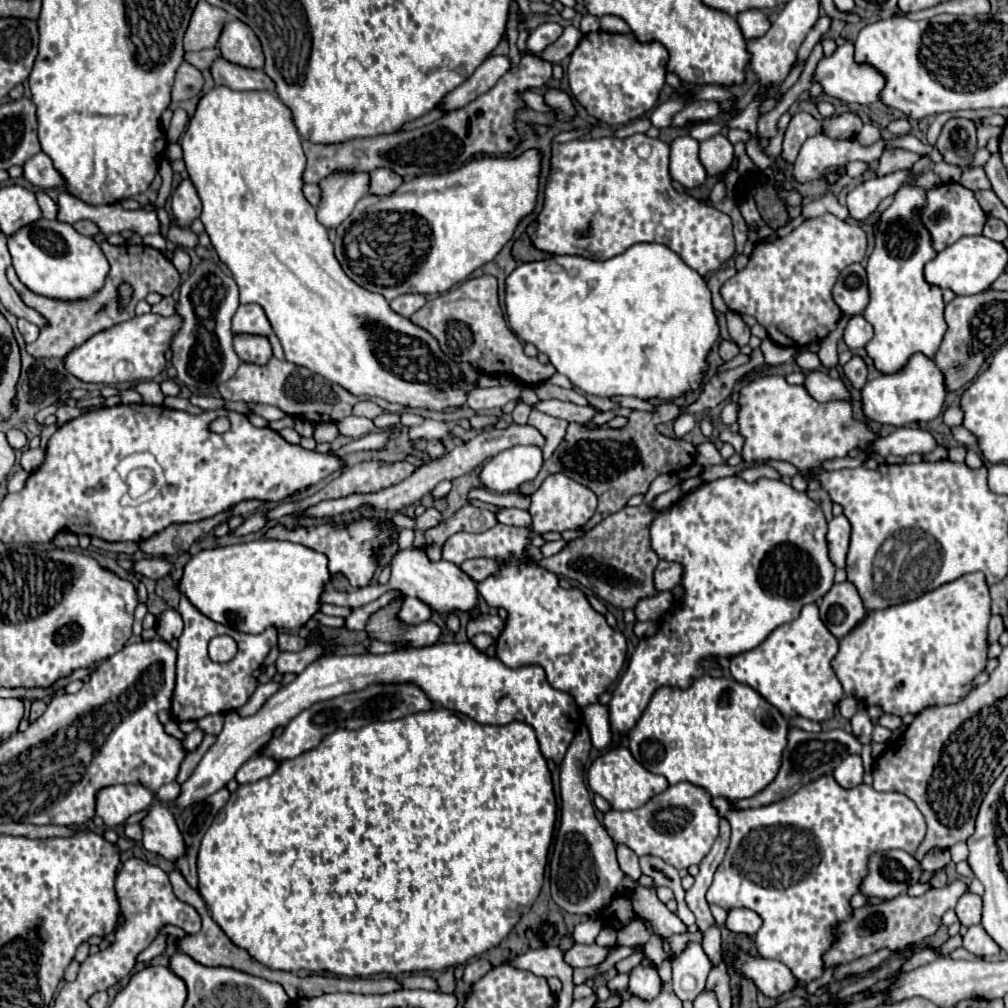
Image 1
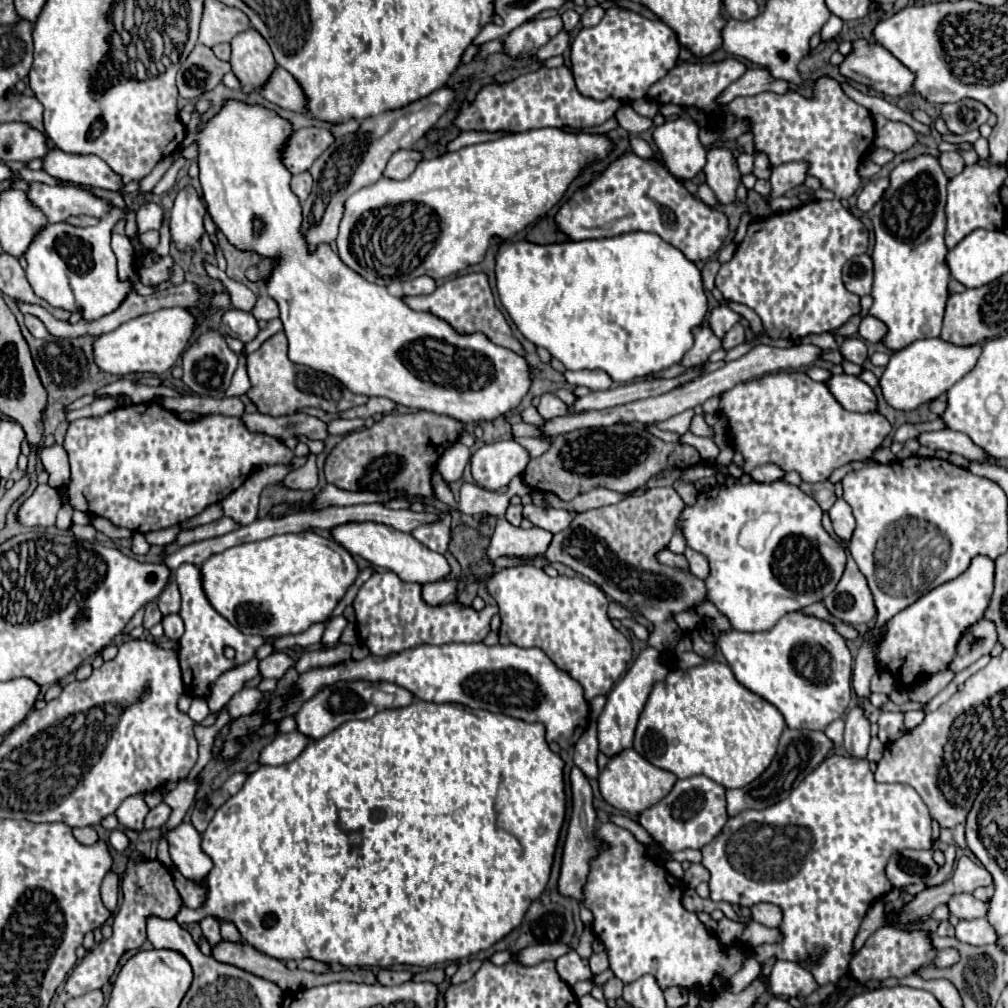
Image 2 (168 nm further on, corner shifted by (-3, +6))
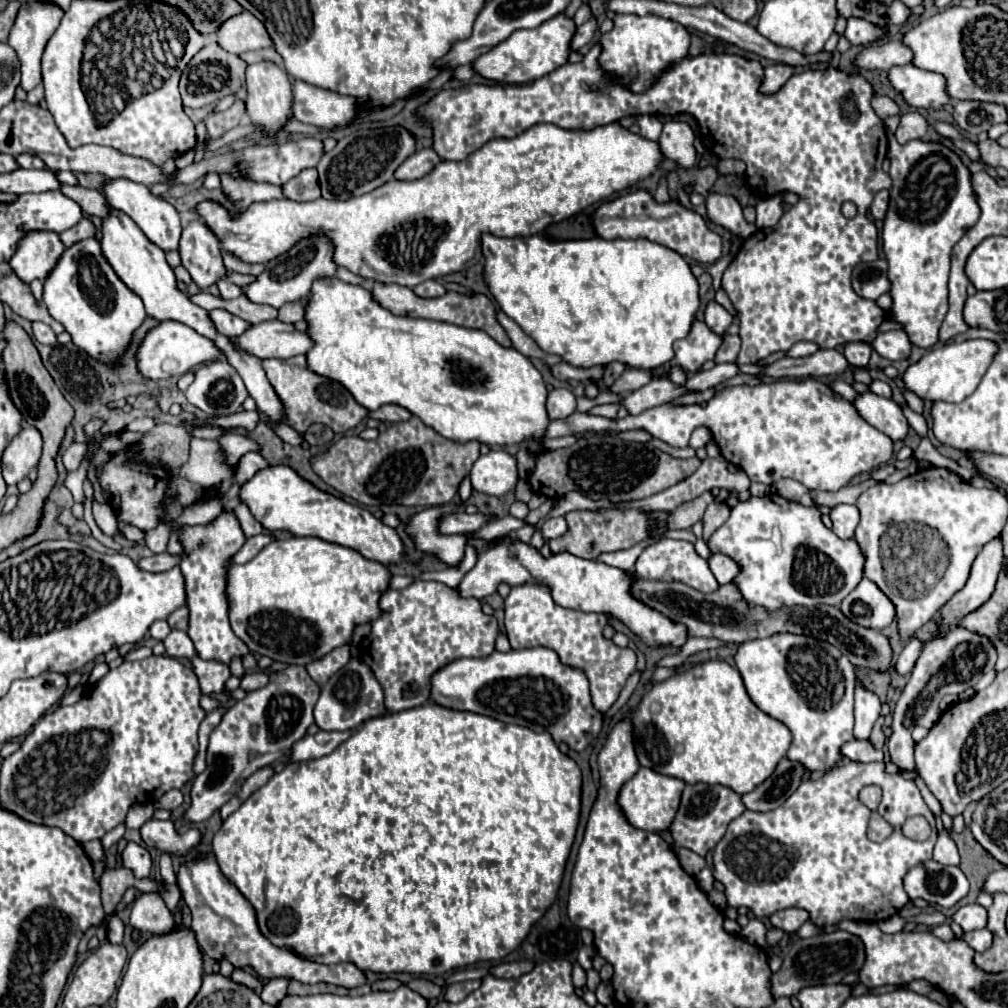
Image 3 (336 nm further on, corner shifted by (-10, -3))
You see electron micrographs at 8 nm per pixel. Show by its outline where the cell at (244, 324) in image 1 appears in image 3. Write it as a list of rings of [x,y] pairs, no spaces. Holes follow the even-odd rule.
[[[299,300],[299,302],[289,302],[287,306],[281,306],[279,308],[279,320],[283,322],[299,322],[305,318],[305,306],[307,306],[307,300]]]

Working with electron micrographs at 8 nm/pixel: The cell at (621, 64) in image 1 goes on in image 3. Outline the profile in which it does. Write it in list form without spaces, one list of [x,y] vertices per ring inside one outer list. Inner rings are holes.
[[[617,14],[613,18],[615,28],[601,36],[601,56],[599,64],[603,70],[627,78],[633,92],[643,92],[671,62],[679,62],[689,52],[689,30],[673,20],[657,18],[655,14],[637,16],[637,14]]]

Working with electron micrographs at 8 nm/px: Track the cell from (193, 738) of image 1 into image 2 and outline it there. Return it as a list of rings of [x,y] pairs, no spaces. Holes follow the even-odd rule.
[[[254,657],[254,659],[250,659],[246,665],[226,671],[226,673],[216,681],[216,685],[214,685],[214,689],[212,689],[210,697],[208,697],[208,707],[210,707],[212,715],[216,715],[216,713],[230,701],[230,697],[244,687],[244,683],[252,681],[252,679],[258,675],[258,663],[260,663],[260,661]]]

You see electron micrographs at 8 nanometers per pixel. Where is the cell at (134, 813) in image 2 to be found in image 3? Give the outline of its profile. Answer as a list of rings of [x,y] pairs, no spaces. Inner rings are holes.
[[[155,818],[141,826],[141,838],[149,848],[157,848],[175,856],[187,856],[193,848],[201,844],[201,832],[197,828],[189,828],[187,832],[179,834],[175,832],[171,820]]]

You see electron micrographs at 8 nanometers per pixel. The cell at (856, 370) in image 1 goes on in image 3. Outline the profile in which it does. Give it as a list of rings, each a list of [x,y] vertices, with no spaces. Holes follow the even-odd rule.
[[[849,342],[845,344],[845,358],[849,360],[849,364],[853,368],[865,368],[869,364],[869,358],[871,358],[871,344],[867,342]]]

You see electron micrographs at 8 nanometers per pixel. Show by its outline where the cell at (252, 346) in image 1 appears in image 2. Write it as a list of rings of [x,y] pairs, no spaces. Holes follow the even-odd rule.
[[[226,311],[224,317],[222,317],[222,331],[232,337],[232,339],[238,339],[242,343],[250,343],[258,333],[260,333],[260,327],[258,327],[258,321],[246,313],[246,311]]]

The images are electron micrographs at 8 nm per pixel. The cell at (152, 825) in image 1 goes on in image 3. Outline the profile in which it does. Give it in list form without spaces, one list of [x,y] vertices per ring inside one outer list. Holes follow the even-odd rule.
[[[203,858],[195,862],[185,862],[179,870],[177,884],[181,888],[183,900],[187,902],[191,914],[193,914],[193,930],[197,934],[197,942],[201,950],[221,962],[229,960],[235,968],[253,968],[259,978],[271,980],[271,978],[289,978],[297,980],[303,984],[317,984],[317,982],[327,982],[327,984],[337,984],[343,988],[355,988],[367,982],[365,972],[361,972],[355,964],[343,962],[343,964],[333,964],[325,966],[319,962],[311,962],[307,958],[301,958],[299,954],[277,948],[273,946],[257,926],[255,910],[253,906],[245,900],[245,896],[221,874],[217,862],[213,858]]]

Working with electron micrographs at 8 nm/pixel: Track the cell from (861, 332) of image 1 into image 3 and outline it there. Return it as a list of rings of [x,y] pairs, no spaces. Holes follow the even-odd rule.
[[[891,330],[891,332],[881,332],[871,346],[887,360],[903,360],[911,354],[911,340],[905,330]]]

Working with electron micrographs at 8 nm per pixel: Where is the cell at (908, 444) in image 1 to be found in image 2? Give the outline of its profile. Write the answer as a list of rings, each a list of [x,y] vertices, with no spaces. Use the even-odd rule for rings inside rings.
[[[942,429],[942,431],[924,431],[918,437],[918,443],[928,447],[928,449],[944,449],[948,453],[958,453],[964,455],[970,461],[980,461],[980,459],[988,459],[988,455],[972,443],[972,439],[966,433],[958,433],[952,429]]]

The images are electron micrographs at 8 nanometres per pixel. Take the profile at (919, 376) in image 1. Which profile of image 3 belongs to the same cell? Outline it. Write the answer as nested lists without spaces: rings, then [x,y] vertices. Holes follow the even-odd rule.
[[[985,338],[965,340],[959,344],[943,344],[941,348],[927,352],[919,362],[915,362],[907,368],[907,372],[903,374],[905,386],[911,392],[915,392],[919,398],[927,398],[931,402],[935,402],[935,400],[961,402],[979,386],[983,374],[987,372],[989,364],[993,362],[997,350],[999,350],[999,344],[993,340],[985,340]]]

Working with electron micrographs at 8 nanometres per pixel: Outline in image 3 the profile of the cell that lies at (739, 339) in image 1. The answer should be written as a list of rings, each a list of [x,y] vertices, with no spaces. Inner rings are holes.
[[[725,334],[725,336],[723,336],[723,344],[719,346],[719,350],[717,350],[717,354],[715,354],[715,364],[735,362],[735,360],[737,360],[737,354],[739,354],[739,348],[741,348],[739,336]]]

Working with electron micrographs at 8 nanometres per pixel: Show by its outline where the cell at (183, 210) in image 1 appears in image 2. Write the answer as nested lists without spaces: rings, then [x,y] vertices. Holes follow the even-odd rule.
[[[192,185],[180,189],[170,211],[170,233],[178,249],[190,251],[198,247],[198,241],[204,233],[204,215],[206,207],[196,189]]]

